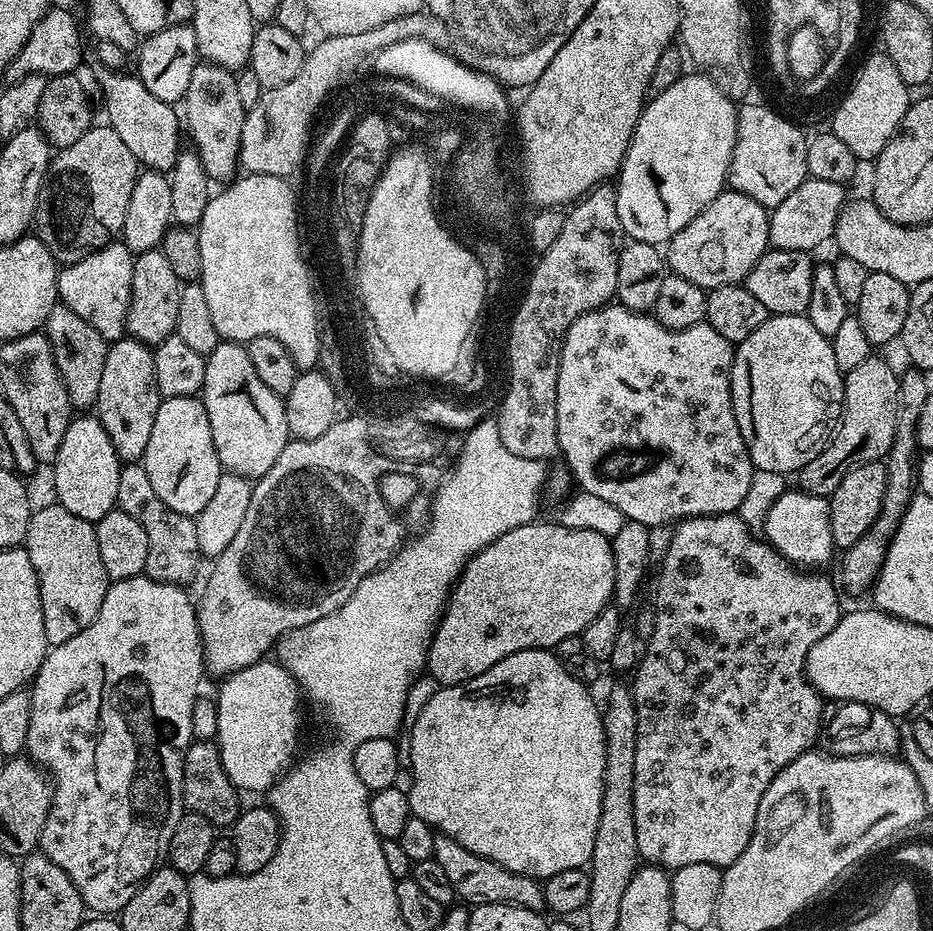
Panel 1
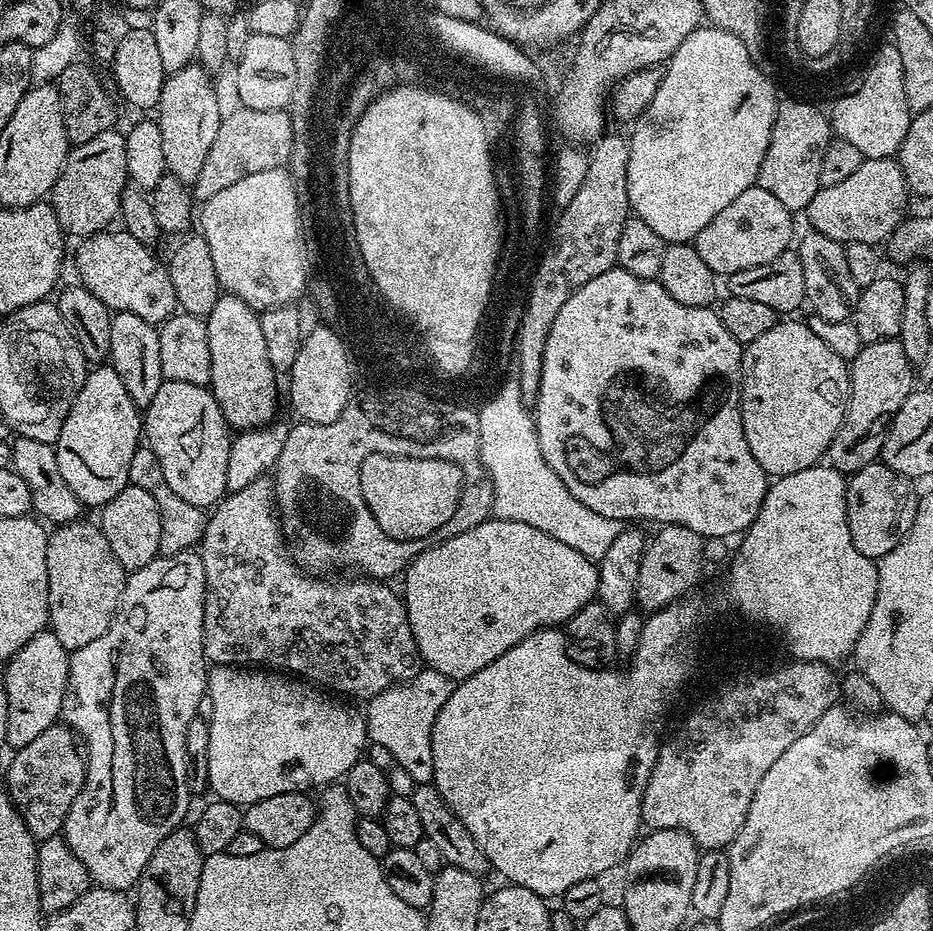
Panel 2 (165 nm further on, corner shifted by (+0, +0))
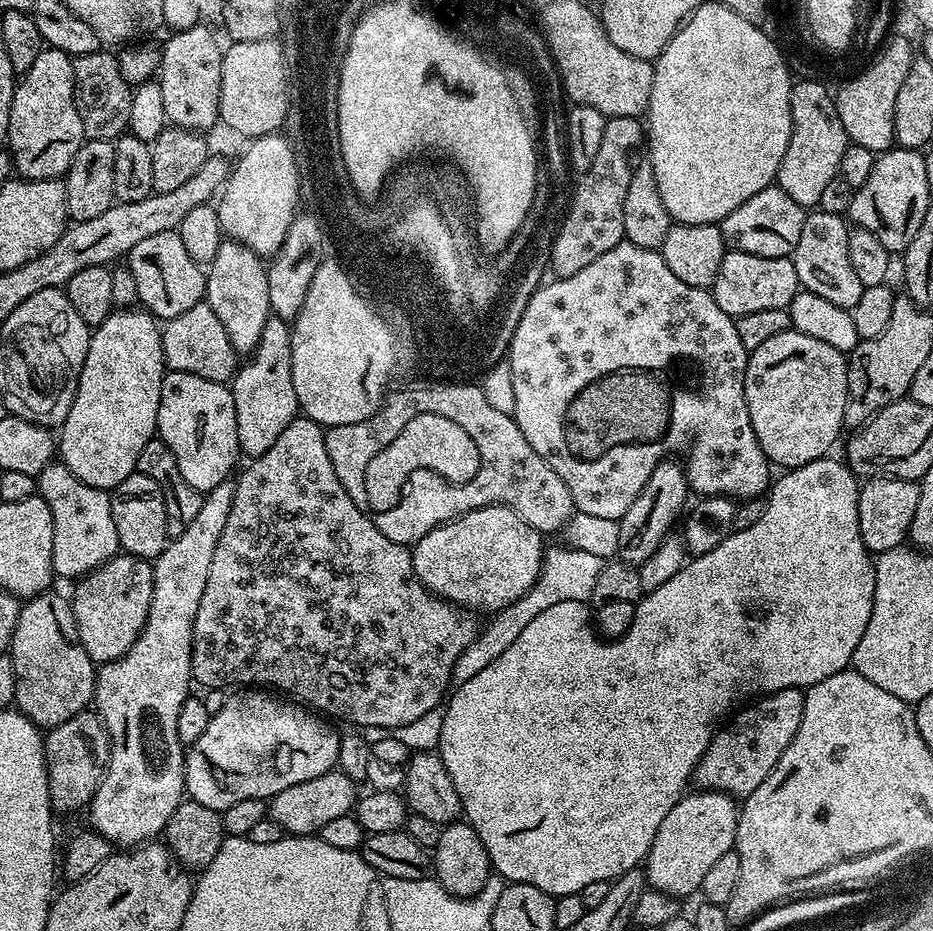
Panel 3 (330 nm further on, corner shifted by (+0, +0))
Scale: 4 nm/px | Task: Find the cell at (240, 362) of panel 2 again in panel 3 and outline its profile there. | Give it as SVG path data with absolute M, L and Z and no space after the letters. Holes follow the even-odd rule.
M225 239L218 246L218 254L214 254L211 264L206 268L206 302L214 314L218 314L218 322L226 326L226 334L237 354L250 354L258 346L258 338L262 338L262 326L266 326L270 315L265 261L237 240Z

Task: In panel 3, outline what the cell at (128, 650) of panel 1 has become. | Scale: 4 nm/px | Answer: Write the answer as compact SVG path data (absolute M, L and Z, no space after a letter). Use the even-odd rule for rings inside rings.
M226 479L214 490L206 494L206 499L202 510L198 510L198 515L194 517L194 522L182 530L178 537L169 539L168 547L164 549L161 556L157 556L152 570L152 597L150 598L150 608L148 617L144 623L144 629L140 631L139 638L130 646L127 653L117 660L112 660L109 664L99 665L96 674L96 690L94 693L94 708L101 720L104 721L104 728L108 732L108 769L104 772L102 782L98 790L92 796L90 813L92 812L91 827L104 836L113 845L119 846L140 846L153 838L159 837L164 828L168 825L168 819L174 814L174 810L185 799L186 789L184 786L184 758L185 749L178 738L178 710L182 710L182 702L189 699L188 684L193 683L192 679L192 619L198 614L198 602L202 602L202 590L206 590L206 574L210 574L210 558L214 558L214 550L218 546L218 538L226 526L226 518L230 518L230 506L234 502L235 483L231 479Z

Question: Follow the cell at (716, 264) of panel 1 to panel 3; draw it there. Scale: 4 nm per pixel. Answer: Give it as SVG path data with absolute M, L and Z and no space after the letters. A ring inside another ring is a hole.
M779 186L766 187L724 217L724 243L729 249L758 254L762 258L791 257L794 246L798 246L798 234L802 234L805 215L805 209L795 204Z

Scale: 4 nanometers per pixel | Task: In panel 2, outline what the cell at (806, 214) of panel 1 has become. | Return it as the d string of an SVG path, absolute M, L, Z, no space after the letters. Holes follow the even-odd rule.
M892 158L864 160L850 178L837 182L835 186L826 186L810 198L806 217L811 231L826 234L845 245L853 240L880 246L891 236L892 231L901 224L909 211L910 193L908 183L902 174L899 163ZM905 211L905 212L904 212Z

